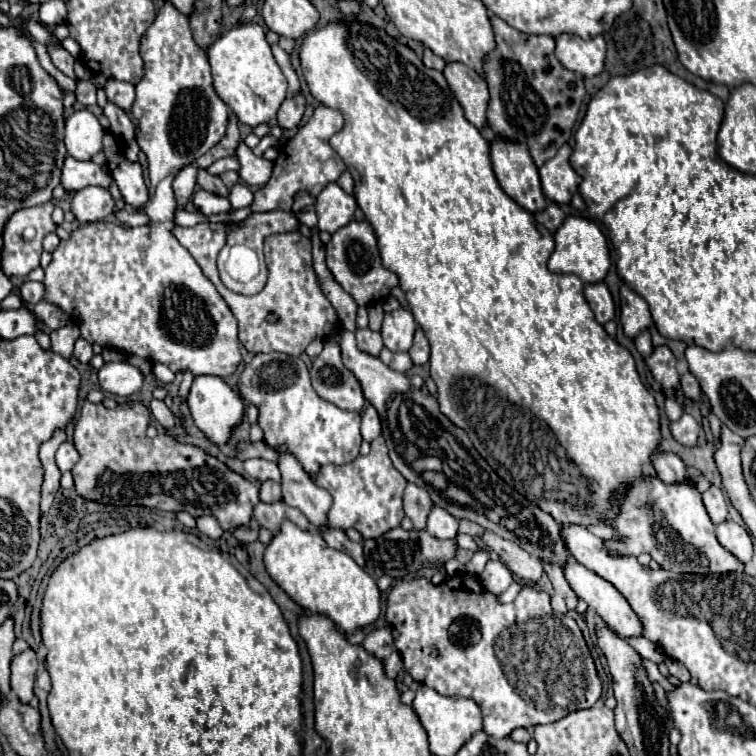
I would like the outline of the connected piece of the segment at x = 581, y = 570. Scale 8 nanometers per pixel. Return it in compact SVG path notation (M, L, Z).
M570 562L564 566L564 574L566 574L566 580L570 582L572 590L576 592L576 596L580 600L584 600L592 610L598 612L598 616L614 630L618 632L622 638L638 638L644 634L644 626L642 626L642 620L638 618L638 614L630 608L628 600L610 584L606 582L604 578L600 578L598 574L590 572L588 568L584 568L582 564L578 562Z

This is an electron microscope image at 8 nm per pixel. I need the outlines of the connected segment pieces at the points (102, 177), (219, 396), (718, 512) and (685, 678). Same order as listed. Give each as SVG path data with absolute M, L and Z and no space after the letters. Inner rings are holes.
M66 156L62 168L62 186L66 190L82 190L86 186L102 186L110 188L112 176L106 166L98 166L94 162L80 162L72 156Z
M196 376L188 392L188 408L192 412L194 424L212 440L214 444L228 442L232 426L236 426L244 416L244 402L240 394L228 386L220 376Z
M712 484L706 492L702 492L702 502L704 502L706 512L710 514L714 524L728 520L728 500L726 500L722 488Z
M666 657L664 662L669 670L670 675L678 678L682 683L690 681L691 675L682 663L672 660L669 657Z

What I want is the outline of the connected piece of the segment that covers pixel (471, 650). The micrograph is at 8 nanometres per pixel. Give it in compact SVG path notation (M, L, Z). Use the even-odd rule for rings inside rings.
M468 572L456 574L442 584L432 584L430 578L402 580L388 588L386 622L400 632L394 644L404 660L404 670L416 682L434 688L442 696L476 700L484 712L484 732L494 738L504 738L516 728L548 724L574 710L590 708L602 694L592 656L576 622L564 620L564 624L560 624L554 620L550 596L546 592L534 592L530 586L522 586L514 602L500 604L496 596L484 590L478 578ZM436 648L438 656L432 656ZM504 662L510 664L504 668Z

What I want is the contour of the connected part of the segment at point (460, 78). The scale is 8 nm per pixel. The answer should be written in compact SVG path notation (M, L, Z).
M446 62L444 76L450 84L450 90L462 104L466 118L476 128L482 128L486 124L486 104L490 98L486 80L462 62Z

